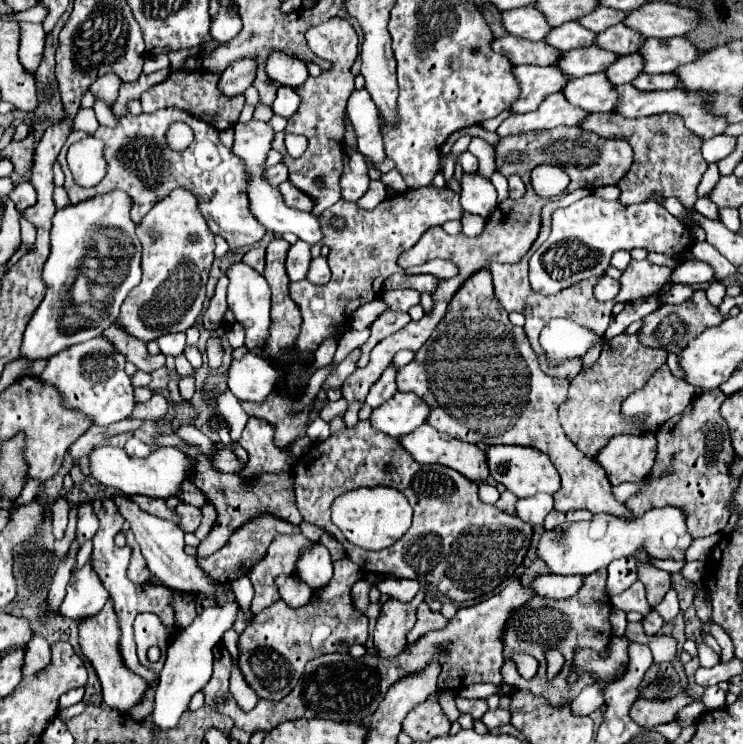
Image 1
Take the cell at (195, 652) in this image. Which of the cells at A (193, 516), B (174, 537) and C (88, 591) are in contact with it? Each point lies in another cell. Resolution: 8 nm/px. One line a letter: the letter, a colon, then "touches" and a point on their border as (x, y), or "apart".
A: apart
B: touches (226, 602)
C: apart

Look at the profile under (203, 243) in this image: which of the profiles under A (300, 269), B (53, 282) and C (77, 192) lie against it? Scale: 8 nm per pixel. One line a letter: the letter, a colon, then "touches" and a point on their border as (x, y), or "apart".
A: apart
B: touches (141, 275)
C: touches (192, 195)

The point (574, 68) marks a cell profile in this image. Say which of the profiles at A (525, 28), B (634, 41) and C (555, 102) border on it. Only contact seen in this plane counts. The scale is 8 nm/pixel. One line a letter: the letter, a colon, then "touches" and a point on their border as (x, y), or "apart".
A: apart
B: touches (606, 50)
C: apart

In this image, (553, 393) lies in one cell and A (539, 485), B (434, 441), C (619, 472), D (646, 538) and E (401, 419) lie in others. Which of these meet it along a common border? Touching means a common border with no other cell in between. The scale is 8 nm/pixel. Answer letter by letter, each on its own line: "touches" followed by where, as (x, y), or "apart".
A: touches (540, 451)
B: touches (449, 435)
C: touches (603, 470)
D: touches (612, 515)
E: touches (419, 398)

